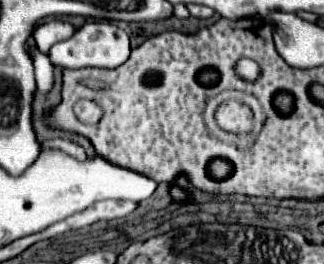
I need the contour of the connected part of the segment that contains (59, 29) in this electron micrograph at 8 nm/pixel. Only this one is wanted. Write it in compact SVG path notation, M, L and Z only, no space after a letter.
M48 21L48 23L38 25L32 35L36 39L38 49L44 51L44 53L48 53L48 49L54 43L72 37L72 33L74 33L74 27L70 23L64 23L64 21Z

